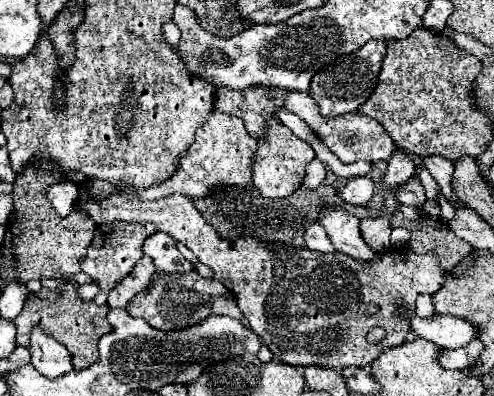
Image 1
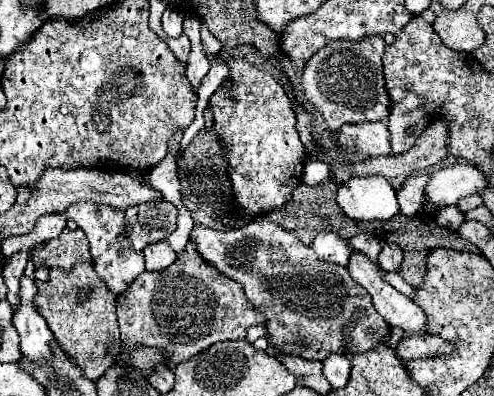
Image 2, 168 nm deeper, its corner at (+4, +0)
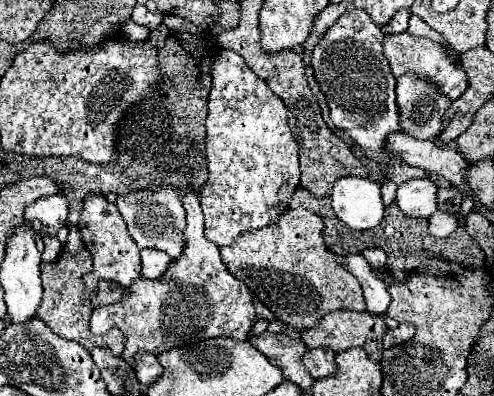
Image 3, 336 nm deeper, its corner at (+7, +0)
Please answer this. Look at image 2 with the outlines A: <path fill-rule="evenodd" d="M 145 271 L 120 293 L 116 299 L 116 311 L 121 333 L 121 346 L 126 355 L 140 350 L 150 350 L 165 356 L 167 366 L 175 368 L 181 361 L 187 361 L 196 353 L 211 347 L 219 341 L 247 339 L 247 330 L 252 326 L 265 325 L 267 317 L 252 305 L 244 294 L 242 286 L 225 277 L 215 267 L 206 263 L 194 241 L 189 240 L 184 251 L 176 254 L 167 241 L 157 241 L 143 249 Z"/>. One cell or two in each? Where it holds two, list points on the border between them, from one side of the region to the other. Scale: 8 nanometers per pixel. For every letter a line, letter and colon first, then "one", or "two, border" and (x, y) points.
A: two, border (177, 254), (166, 268), (145, 271)

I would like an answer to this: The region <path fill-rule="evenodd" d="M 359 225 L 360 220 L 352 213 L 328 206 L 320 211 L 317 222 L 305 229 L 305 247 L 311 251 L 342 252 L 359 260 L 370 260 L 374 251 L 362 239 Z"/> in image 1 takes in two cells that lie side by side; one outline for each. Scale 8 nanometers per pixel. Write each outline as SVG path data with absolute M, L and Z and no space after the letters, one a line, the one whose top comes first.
M328 206L320 211L317 223L324 227L335 252L342 252L359 260L370 260L374 257L374 251L362 239L360 220L352 213Z
M317 222L312 223L304 233L305 247L311 251L318 251L322 253L335 252L334 246L329 239L326 231L322 225Z

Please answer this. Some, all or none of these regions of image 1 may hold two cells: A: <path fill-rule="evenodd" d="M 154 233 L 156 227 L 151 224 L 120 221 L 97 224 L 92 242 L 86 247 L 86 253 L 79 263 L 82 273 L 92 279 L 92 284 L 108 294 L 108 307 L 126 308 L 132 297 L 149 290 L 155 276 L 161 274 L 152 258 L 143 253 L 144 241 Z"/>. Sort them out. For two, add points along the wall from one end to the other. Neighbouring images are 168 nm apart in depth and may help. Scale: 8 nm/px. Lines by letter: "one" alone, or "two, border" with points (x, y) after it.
A: two, border (144, 256), (127, 274), (109, 293)

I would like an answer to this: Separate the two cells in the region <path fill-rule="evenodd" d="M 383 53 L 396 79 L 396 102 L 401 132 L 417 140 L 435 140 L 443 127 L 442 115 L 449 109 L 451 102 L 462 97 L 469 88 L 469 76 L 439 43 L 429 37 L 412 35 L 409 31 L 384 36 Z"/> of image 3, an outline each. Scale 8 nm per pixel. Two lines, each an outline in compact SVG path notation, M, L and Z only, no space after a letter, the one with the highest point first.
M409 31L386 35L383 40L383 53L395 79L402 75L412 75L416 79L428 81L451 102L462 97L469 88L469 76L463 67L455 63L447 51L429 37L412 35Z
M402 75L396 79L396 102L401 132L417 140L435 140L443 127L442 115L451 105L451 101L441 95L435 85L412 75Z

